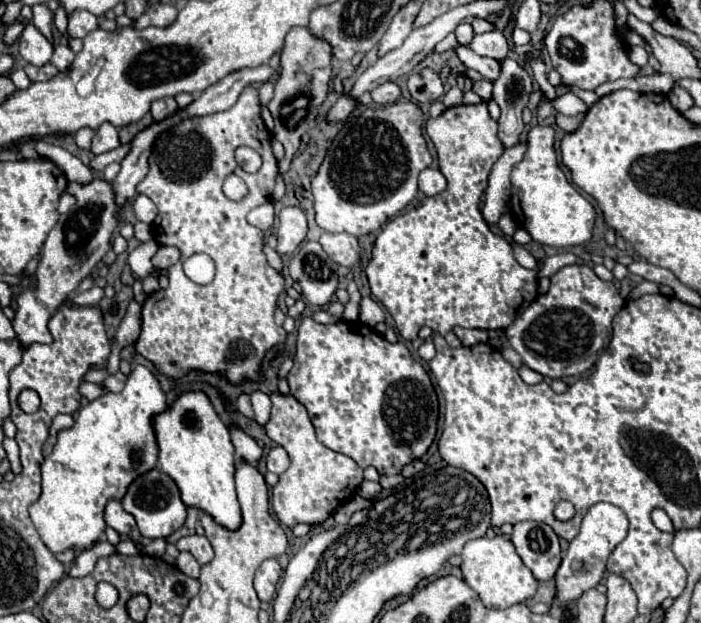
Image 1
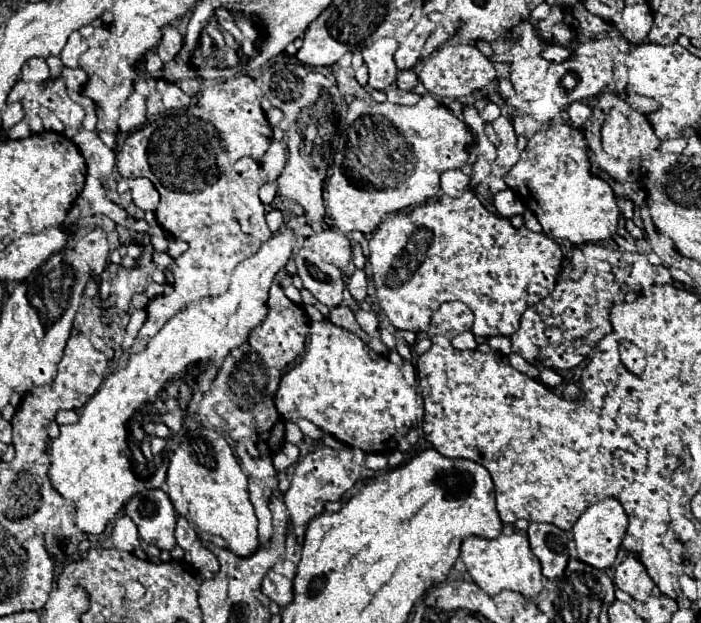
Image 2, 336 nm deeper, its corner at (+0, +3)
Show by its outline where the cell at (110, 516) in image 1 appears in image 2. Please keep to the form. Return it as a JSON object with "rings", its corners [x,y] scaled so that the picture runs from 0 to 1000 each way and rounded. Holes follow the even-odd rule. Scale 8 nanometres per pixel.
{"rings":[[[183,825],[168,828],[157,860],[160,860],[163,876],[171,880],[171,883],[180,883],[180,886],[188,886],[191,880],[197,880],[197,870],[200,870],[197,848],[191,844],[191,838],[188,838],[188,831]]]}

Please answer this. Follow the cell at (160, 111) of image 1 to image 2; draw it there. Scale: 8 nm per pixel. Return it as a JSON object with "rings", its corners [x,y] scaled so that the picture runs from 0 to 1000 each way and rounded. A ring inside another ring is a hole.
{"rings":[[[237,135],[234,148],[231,148],[231,167],[237,173],[257,173],[265,170],[271,164],[271,157],[257,144],[254,135]]]}

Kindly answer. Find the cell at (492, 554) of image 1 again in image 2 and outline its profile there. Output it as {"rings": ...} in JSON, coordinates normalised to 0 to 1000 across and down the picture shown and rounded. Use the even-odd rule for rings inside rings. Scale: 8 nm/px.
{"rings":[[[742,854],[713,857],[702,867],[670,860],[659,870],[659,899],[662,899],[665,915],[670,918],[673,931],[699,957],[708,957],[716,947],[730,947],[750,960],[759,960],[776,941],[770,905],[762,896],[762,889],[756,886],[750,860]]]}

